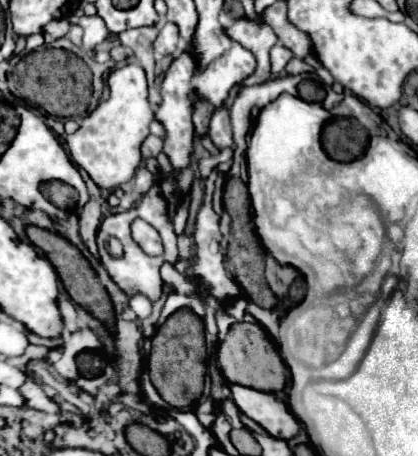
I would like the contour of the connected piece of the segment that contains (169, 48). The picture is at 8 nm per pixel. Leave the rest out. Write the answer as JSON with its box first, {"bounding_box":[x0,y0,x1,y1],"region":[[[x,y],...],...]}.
{"bounding_box":[153,22,179,56],"region":[[[167,22],[159,34],[157,34],[157,40],[153,42],[153,48],[159,56],[167,56],[167,54],[173,54],[175,52],[175,46],[179,42],[179,28],[173,24],[173,22]]]}

